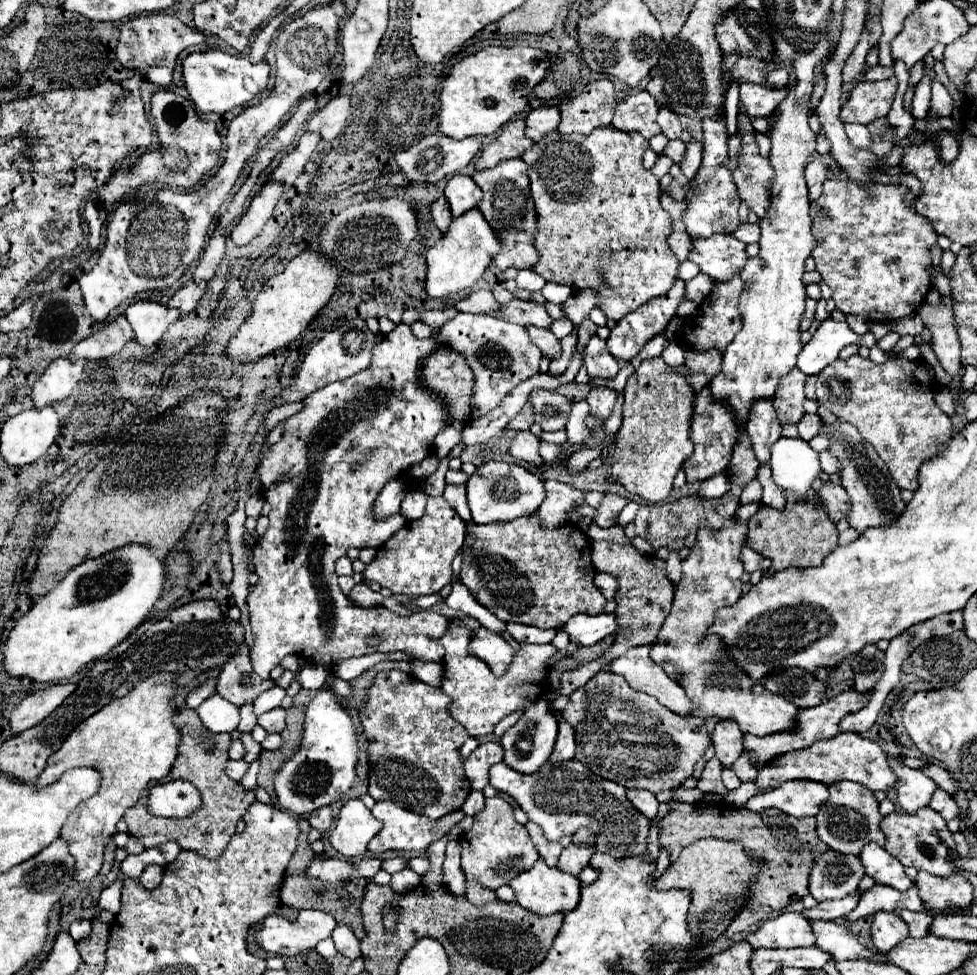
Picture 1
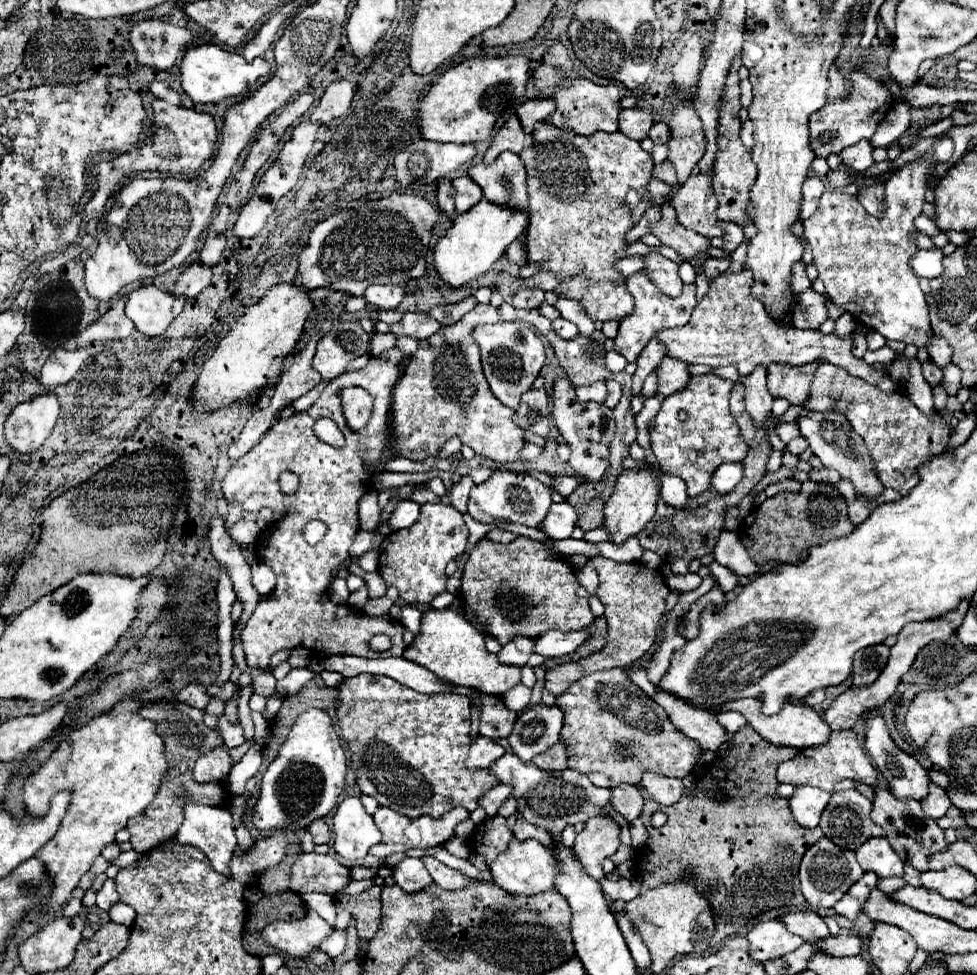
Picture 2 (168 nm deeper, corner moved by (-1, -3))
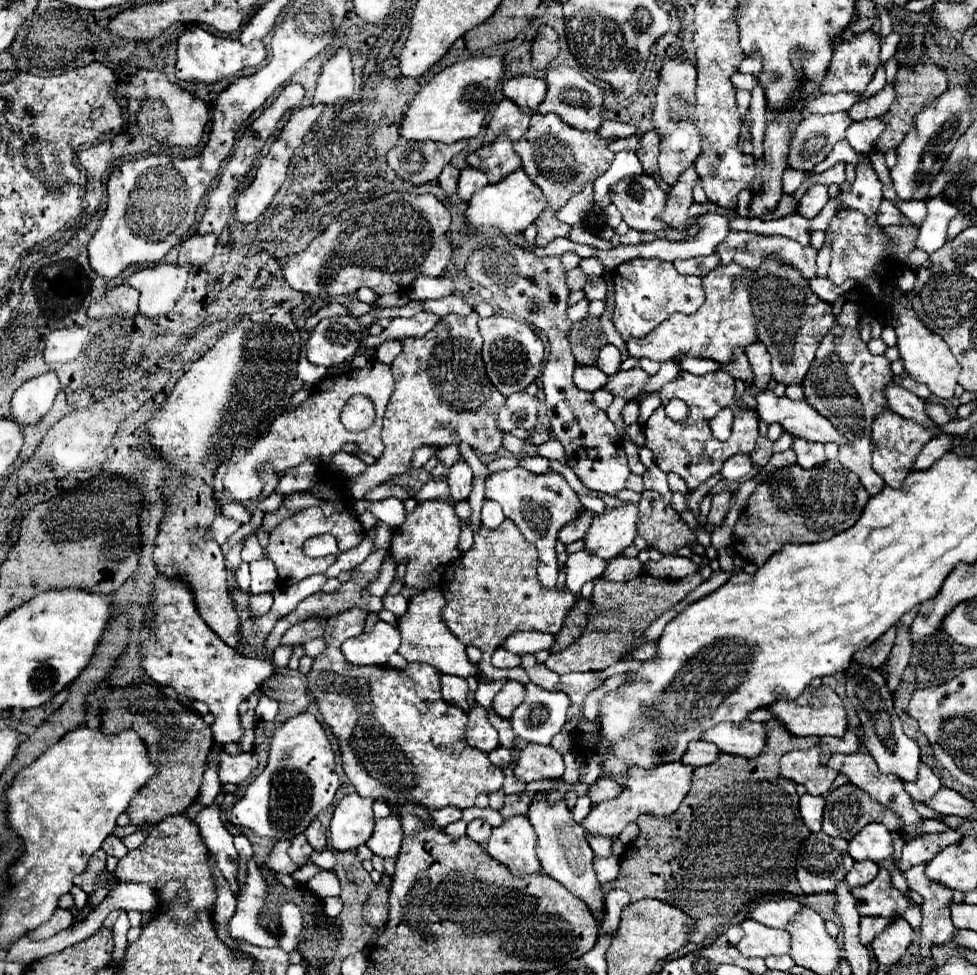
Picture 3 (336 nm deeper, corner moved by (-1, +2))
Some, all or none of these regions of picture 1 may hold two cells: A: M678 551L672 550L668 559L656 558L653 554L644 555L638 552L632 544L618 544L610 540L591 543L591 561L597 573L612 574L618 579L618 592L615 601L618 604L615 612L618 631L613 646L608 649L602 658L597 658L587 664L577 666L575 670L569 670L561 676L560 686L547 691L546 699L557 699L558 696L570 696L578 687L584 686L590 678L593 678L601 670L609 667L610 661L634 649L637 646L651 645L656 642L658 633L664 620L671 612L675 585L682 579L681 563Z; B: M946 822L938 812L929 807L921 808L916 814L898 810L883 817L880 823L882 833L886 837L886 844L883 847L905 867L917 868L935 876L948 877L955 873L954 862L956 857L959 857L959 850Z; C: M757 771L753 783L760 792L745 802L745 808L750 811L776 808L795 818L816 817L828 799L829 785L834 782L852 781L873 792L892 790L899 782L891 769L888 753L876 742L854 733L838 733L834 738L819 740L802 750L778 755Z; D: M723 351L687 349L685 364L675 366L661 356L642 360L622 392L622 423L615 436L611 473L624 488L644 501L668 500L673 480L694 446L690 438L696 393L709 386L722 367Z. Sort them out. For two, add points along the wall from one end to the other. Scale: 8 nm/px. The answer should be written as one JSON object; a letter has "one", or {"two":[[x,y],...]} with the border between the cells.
{"A":{"two":[[666,560],[666,575],[674,585]]},"B":"one","C":{"two":[[828,785],[821,781],[798,779],[783,782],[771,789],[760,792]]},"D":{"two":[[685,364],[688,368],[689,385],[696,392]]}}

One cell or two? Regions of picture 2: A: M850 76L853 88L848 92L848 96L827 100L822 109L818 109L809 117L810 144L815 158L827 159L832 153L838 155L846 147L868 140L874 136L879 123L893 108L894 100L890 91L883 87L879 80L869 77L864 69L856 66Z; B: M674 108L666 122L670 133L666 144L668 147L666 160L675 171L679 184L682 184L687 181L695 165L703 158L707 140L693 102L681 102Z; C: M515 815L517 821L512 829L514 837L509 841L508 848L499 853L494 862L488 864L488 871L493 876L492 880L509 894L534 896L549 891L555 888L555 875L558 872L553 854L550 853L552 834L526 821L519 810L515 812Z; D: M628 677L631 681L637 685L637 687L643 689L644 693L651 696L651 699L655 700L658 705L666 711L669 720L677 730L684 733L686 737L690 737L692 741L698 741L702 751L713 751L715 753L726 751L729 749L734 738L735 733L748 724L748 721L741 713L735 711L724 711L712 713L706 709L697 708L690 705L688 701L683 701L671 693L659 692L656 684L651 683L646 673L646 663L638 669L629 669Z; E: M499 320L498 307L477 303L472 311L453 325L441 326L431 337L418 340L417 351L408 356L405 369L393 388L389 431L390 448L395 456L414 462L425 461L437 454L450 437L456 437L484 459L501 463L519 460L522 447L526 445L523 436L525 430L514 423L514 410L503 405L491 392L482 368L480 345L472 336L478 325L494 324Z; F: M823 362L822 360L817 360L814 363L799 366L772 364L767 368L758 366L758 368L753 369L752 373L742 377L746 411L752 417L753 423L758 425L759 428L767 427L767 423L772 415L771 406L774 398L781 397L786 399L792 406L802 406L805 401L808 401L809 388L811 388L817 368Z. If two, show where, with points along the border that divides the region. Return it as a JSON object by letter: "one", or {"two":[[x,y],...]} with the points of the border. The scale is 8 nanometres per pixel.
{"A":"one","B":"one","C":{"two":[[514,837],[521,840],[534,838],[549,848]]},"D":{"two":[[715,713],[715,719],[728,736],[728,739],[719,748],[720,751]]},"E":"one","F":{"two":[[766,368],[766,387],[773,398]]}}

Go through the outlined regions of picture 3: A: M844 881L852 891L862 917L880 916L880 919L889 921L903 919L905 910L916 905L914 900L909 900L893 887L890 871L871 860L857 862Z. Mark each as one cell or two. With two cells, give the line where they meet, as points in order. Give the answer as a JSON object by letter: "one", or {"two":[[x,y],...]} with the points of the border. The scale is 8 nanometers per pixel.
{"A":{"two":[[880,868],[871,881],[859,887],[854,887],[851,890]]}}

